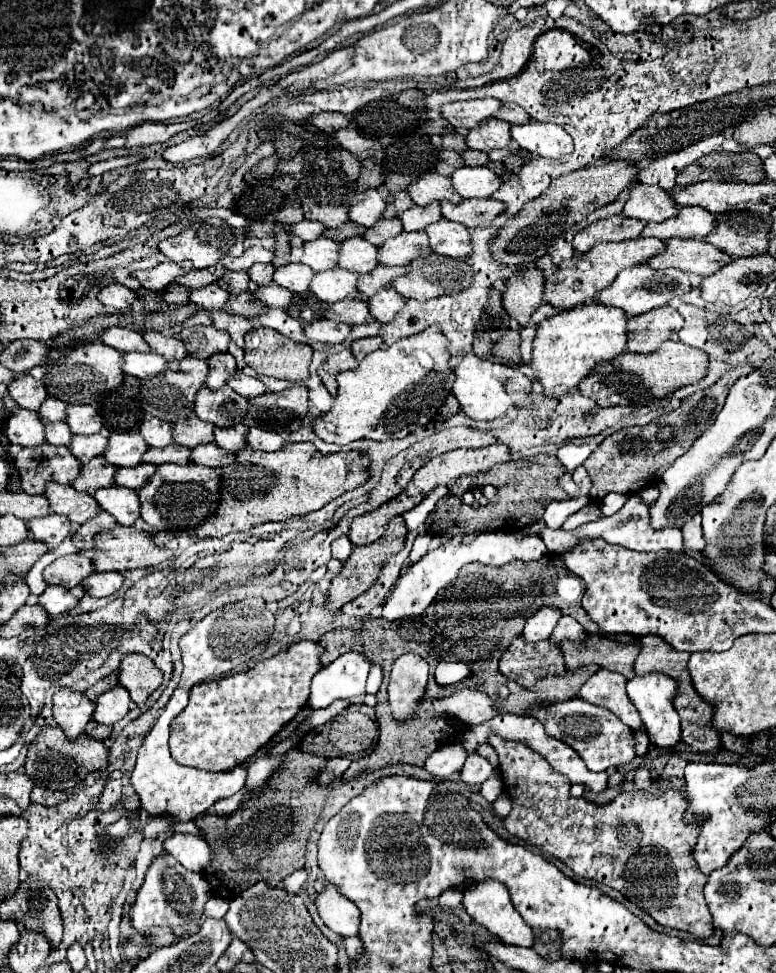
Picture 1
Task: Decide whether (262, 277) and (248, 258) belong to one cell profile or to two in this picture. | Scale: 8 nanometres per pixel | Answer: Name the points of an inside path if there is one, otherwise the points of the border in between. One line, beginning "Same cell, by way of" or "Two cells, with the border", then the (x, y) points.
Two cells, with the border (247, 272), (248, 269), (250, 269), (250, 267), (252, 267), (252, 265), (255, 265), (256, 263), (266, 264), (272, 262)

